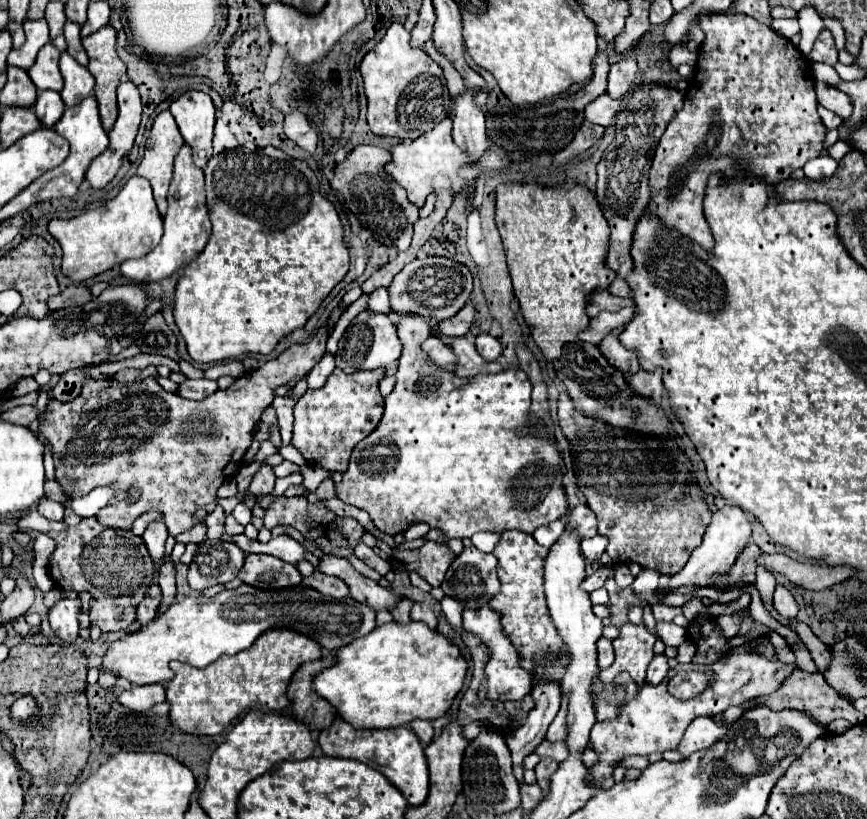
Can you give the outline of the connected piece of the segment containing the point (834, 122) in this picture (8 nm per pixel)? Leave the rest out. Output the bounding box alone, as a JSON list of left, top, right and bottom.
[818,106,842,130]

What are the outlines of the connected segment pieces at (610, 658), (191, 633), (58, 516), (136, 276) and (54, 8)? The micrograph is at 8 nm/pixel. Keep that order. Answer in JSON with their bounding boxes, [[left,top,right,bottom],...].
[[596,638,614,670],[102,584,376,684],[38,500,64,522],[120,144,212,284],[46,2,66,52]]

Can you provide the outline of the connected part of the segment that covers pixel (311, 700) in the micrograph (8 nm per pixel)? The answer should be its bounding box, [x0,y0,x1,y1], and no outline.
[288,654,336,730]

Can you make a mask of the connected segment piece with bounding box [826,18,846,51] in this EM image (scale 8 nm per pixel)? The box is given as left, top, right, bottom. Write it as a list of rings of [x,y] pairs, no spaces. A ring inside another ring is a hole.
[[[826,18],[826,28],[832,32],[834,36],[836,48],[840,51],[845,48],[845,31],[840,22],[832,20],[832,18]]]

